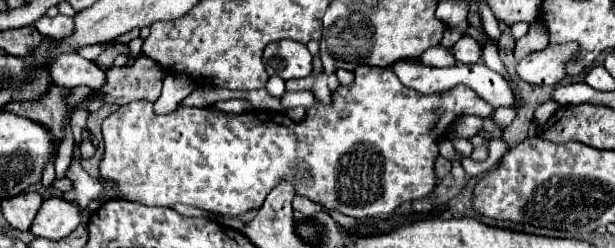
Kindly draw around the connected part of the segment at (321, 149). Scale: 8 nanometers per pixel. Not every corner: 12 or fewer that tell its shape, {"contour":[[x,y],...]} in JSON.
{"contour":[[361,65],[301,121],[149,101],[103,121],[121,199],[239,217],[281,181],[355,219],[435,191],[493,107]]}

